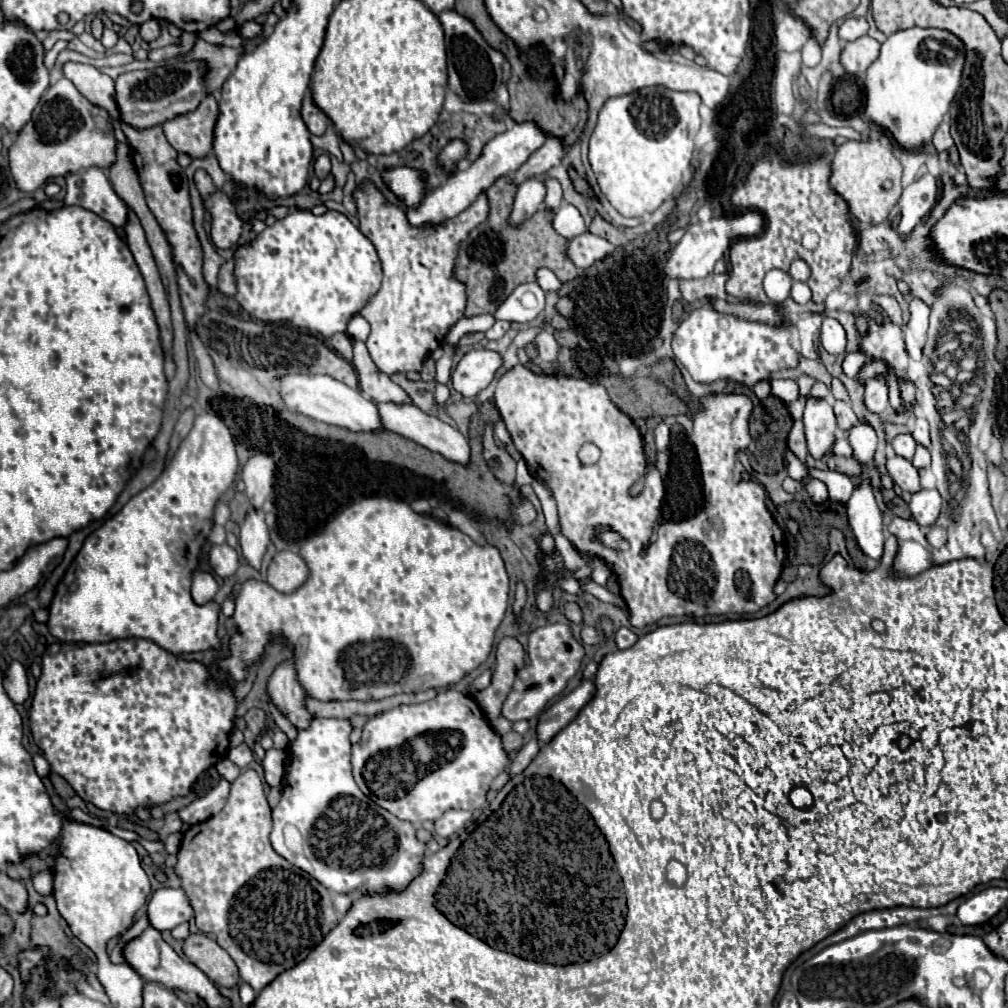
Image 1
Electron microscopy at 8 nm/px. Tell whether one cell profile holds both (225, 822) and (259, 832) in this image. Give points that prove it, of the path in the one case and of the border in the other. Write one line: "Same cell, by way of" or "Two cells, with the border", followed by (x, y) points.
Same cell, by way of (242, 831)

